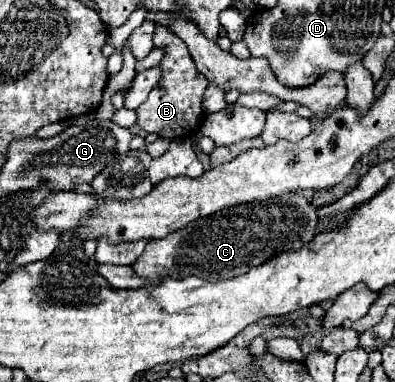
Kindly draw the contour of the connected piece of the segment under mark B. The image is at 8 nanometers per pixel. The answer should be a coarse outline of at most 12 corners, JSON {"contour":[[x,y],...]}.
{"contour":[[157,25],[163,77],[137,109],[157,137],[191,137],[209,85],[185,43]]}

